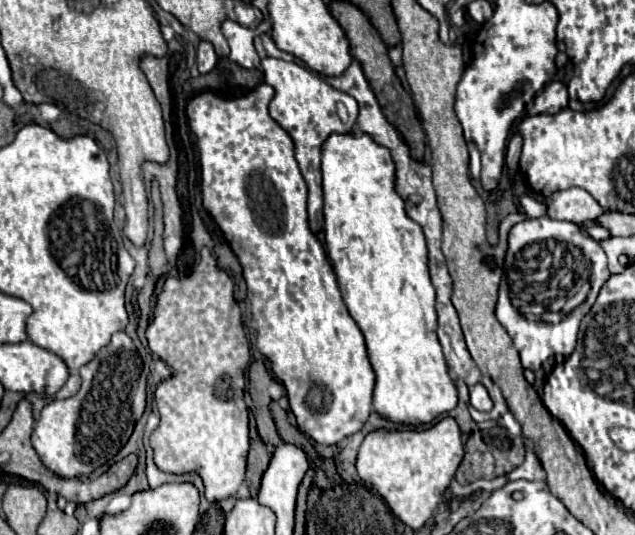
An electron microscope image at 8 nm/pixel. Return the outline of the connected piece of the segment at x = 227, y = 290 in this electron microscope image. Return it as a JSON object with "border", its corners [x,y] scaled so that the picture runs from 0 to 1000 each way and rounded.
{"border":[[[326,462],[317,469],[317,488],[307,507],[291,521],[263,518],[257,548],[247,555],[247,578],[231,607],[231,637],[241,660],[247,660],[263,682],[272,686],[266,708],[254,712],[244,731],[254,791],[238,809],[238,836],[244,869],[272,888],[310,884],[323,907],[323,933],[345,940],[357,929],[370,929],[373,914],[386,899],[386,869],[392,843],[392,772],[386,761],[386,686],[395,675],[392,641],[380,607],[380,581],[367,559],[367,521],[342,503],[342,488]]]}

